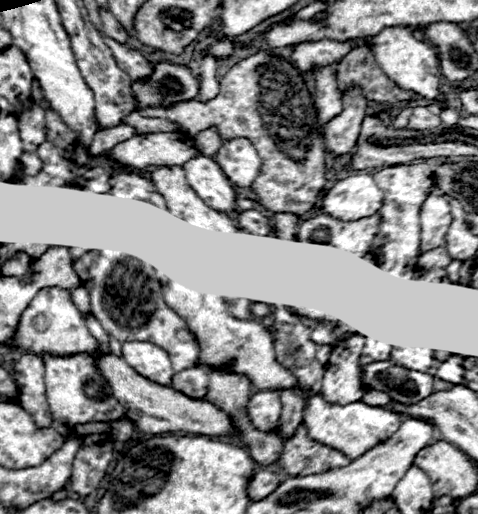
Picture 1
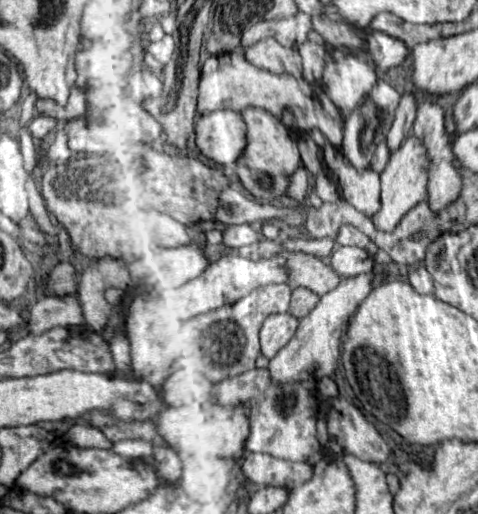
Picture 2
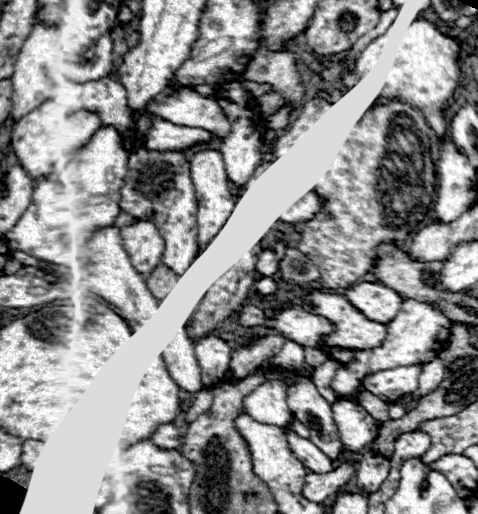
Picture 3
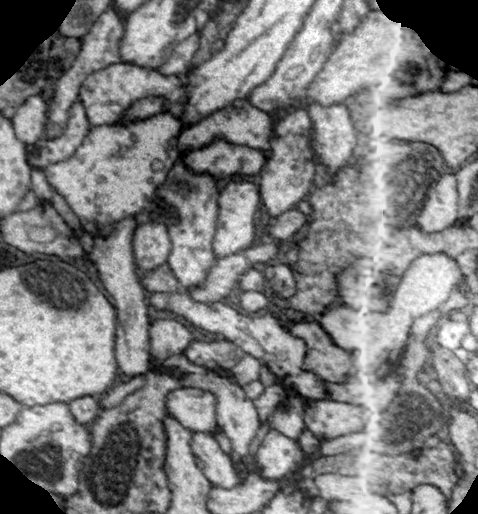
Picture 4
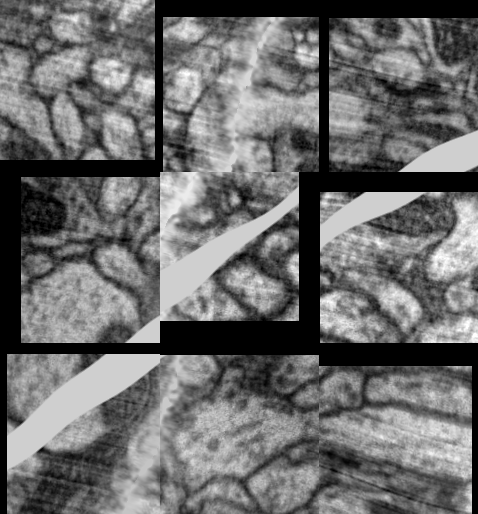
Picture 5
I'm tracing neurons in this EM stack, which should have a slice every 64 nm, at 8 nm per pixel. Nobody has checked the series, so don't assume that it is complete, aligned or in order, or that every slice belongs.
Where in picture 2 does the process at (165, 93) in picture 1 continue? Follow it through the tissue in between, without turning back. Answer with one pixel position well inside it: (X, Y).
(64, 280)

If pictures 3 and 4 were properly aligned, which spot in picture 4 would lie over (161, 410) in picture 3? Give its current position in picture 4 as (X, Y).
(92, 376)

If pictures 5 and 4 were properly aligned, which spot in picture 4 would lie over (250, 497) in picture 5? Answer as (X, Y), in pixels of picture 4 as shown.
(85, 111)

